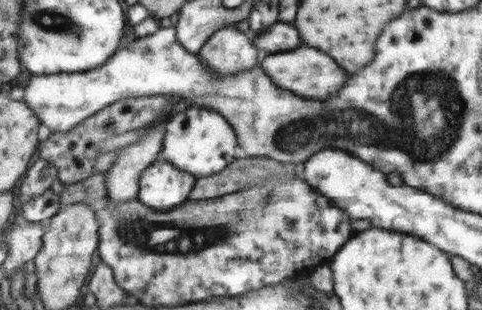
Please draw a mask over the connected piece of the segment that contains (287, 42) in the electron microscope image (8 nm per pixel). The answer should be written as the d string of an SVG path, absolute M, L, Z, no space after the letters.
M280 21L274 24L274 27L270 27L266 33L252 39L263 55L296 50L302 44L302 36L294 23Z

